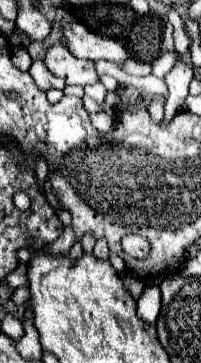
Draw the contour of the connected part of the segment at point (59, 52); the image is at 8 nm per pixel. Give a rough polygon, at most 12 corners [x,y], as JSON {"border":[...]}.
{"border":[[61,43],[47,49],[45,65],[67,85],[99,79],[93,61],[73,57]]}

